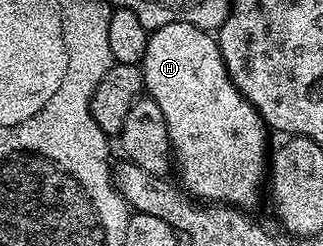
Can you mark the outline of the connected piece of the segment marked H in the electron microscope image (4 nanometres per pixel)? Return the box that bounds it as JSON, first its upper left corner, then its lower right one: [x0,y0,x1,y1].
[141,23,269,211]

